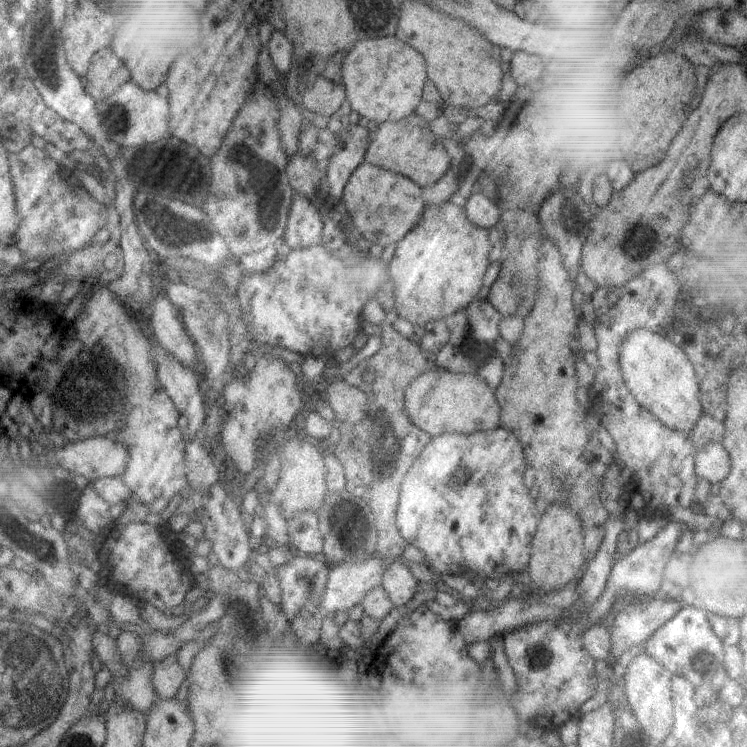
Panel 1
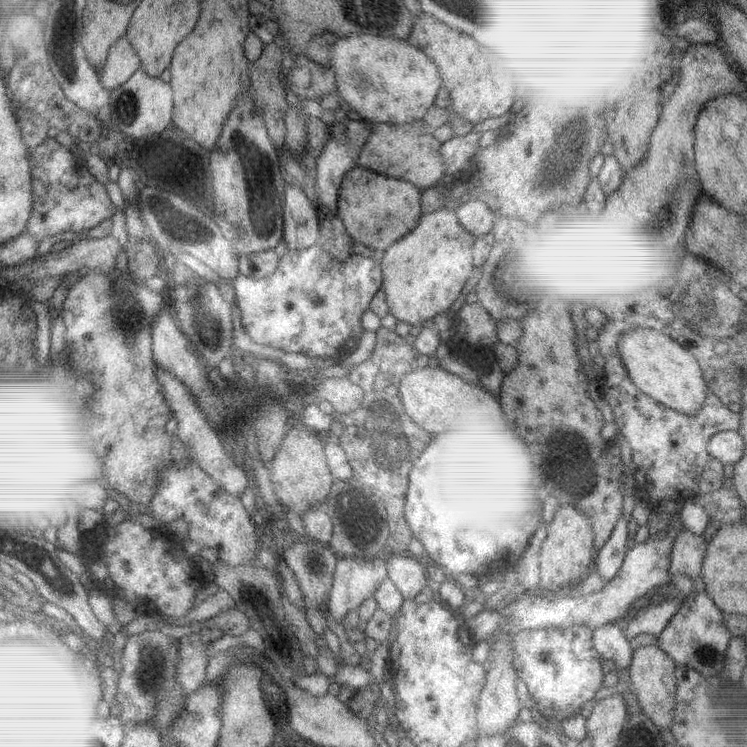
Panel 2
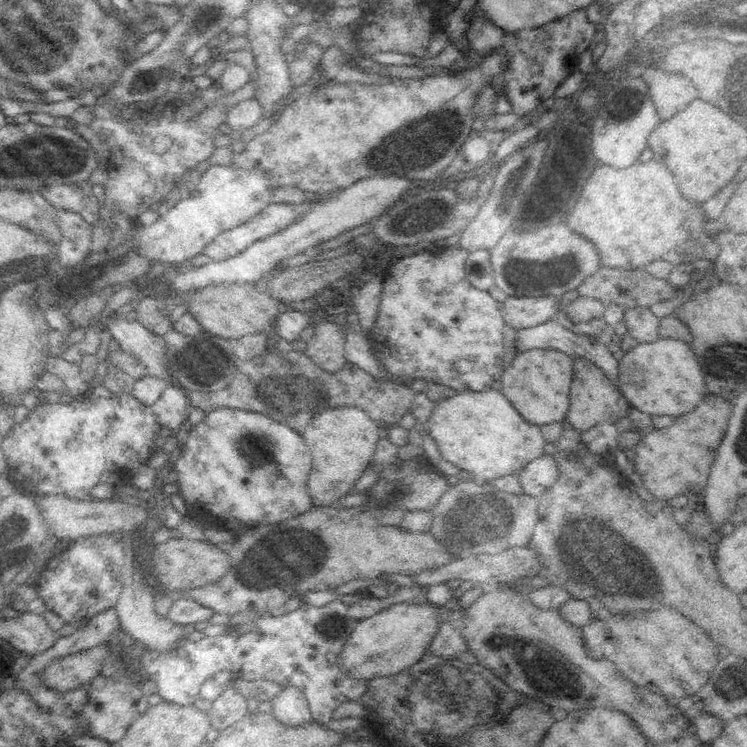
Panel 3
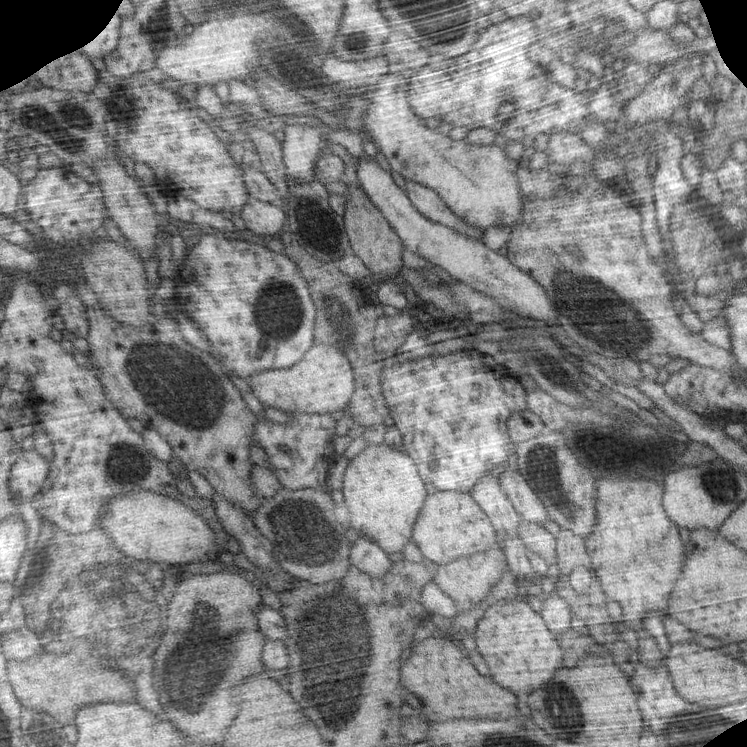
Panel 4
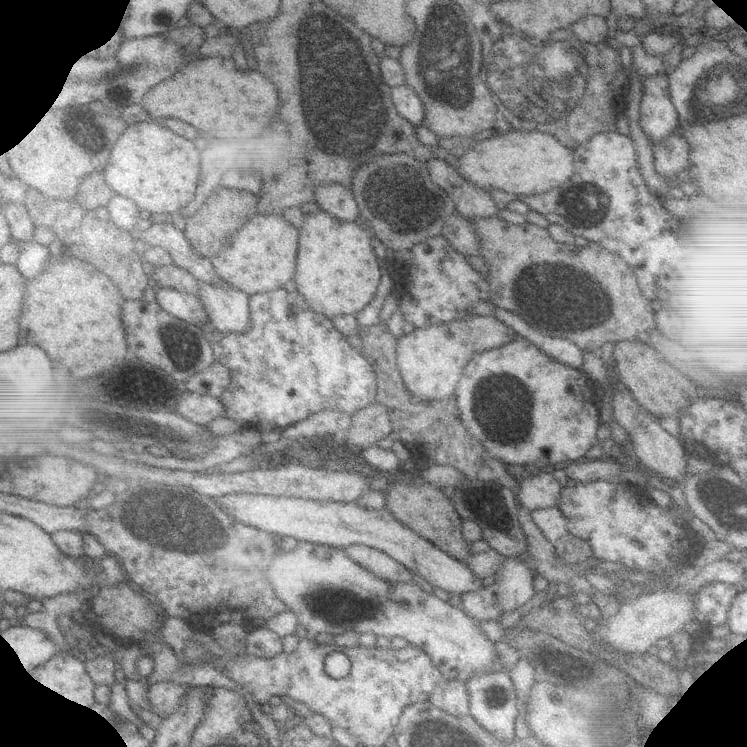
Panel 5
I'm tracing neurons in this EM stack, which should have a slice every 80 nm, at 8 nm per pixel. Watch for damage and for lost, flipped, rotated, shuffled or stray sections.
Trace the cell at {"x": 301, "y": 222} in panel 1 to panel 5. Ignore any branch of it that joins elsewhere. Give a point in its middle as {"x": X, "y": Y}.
{"x": 185, "y": 307}

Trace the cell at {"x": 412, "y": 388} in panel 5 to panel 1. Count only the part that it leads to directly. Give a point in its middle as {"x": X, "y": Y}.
{"x": 437, "y": 402}

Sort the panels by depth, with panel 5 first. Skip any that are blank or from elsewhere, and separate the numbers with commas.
5, 4, 3, 2, 1

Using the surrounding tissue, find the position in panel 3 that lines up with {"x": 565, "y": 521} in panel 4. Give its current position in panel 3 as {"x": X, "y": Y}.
{"x": 574, "y": 277}

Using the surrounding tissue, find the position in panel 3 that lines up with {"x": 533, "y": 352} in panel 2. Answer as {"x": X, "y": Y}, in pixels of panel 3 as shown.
{"x": 399, "y": 535}

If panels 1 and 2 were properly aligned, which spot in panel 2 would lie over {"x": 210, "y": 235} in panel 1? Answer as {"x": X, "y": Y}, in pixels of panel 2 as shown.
{"x": 209, "y": 236}

